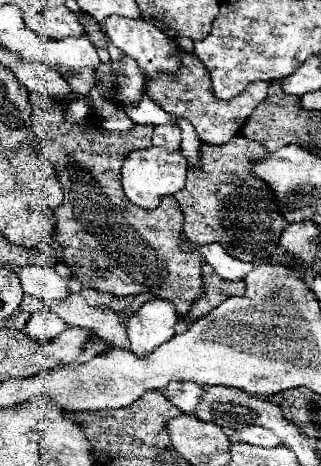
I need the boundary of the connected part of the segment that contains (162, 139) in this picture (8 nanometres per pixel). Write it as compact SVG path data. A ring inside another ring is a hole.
M176 123L168 125L156 125L152 133L152 145L156 147L166 147L168 151L174 151L180 147L180 127Z

